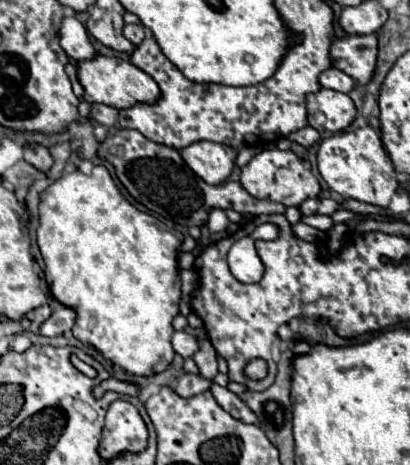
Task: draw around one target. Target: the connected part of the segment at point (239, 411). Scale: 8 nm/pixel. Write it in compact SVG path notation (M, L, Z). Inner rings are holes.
M214 383L210 387L210 391L212 391L214 399L218 401L218 405L224 411L228 411L232 417L236 417L236 419L240 419L244 423L256 423L256 415L248 409L248 405L238 395L234 395L232 391L228 391L226 387L220 387L218 383Z

